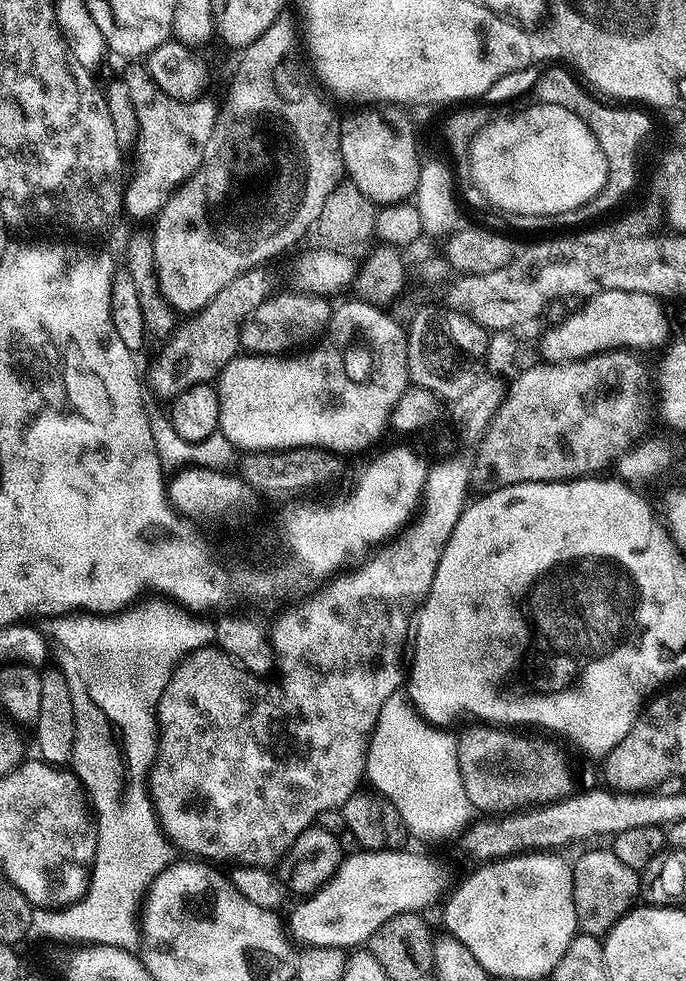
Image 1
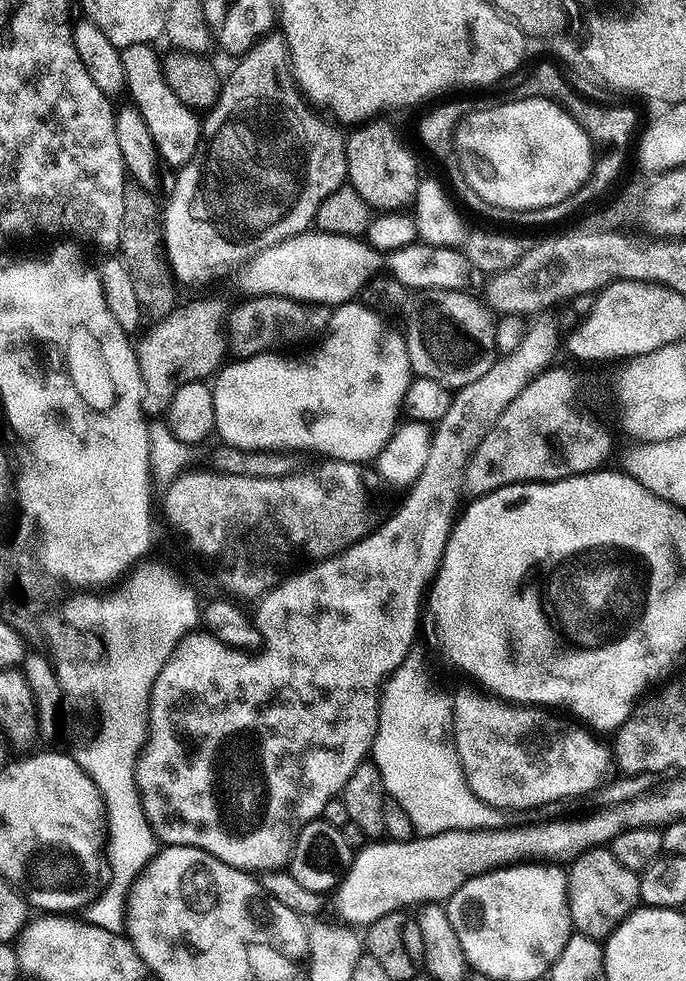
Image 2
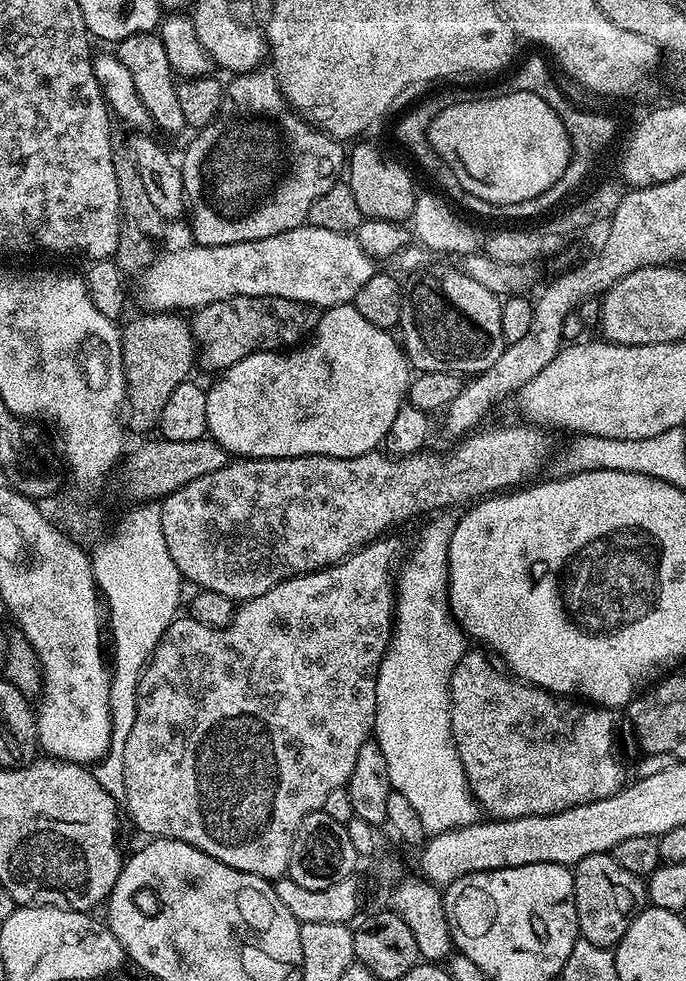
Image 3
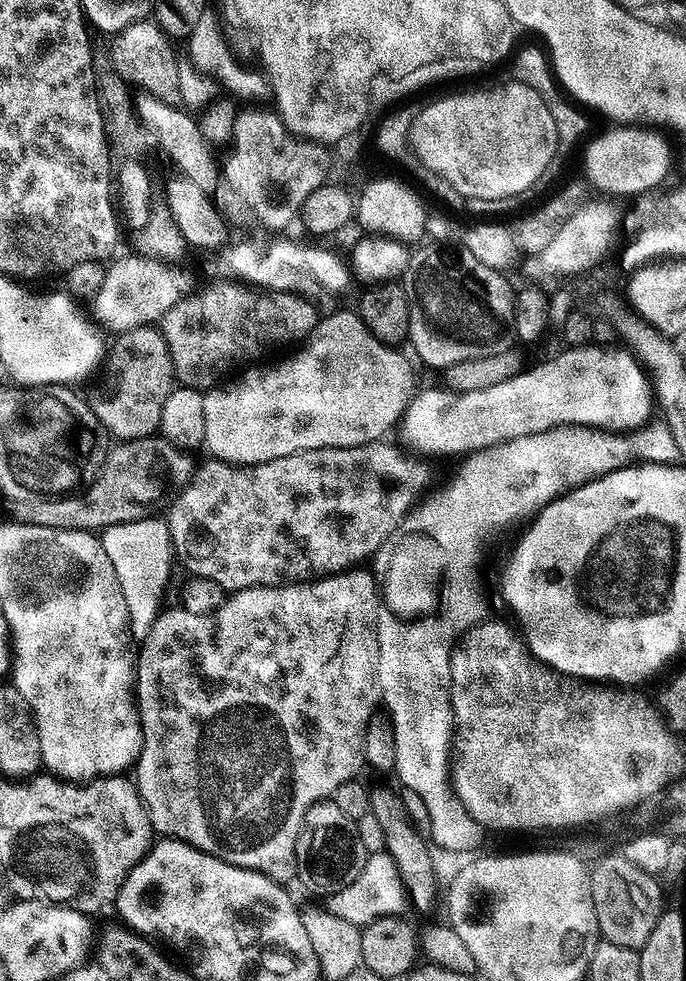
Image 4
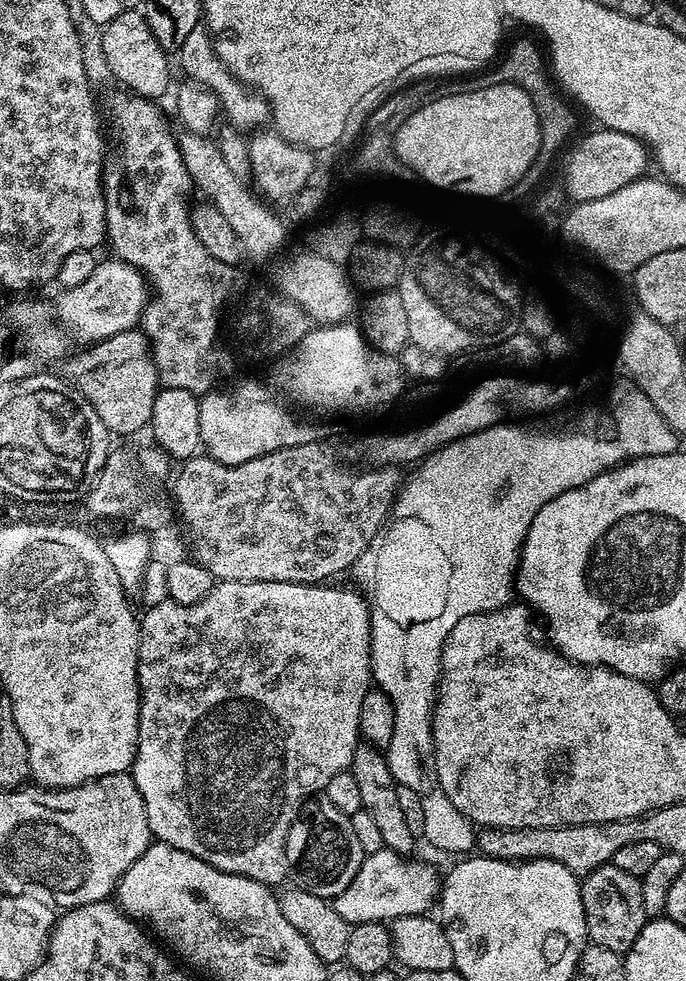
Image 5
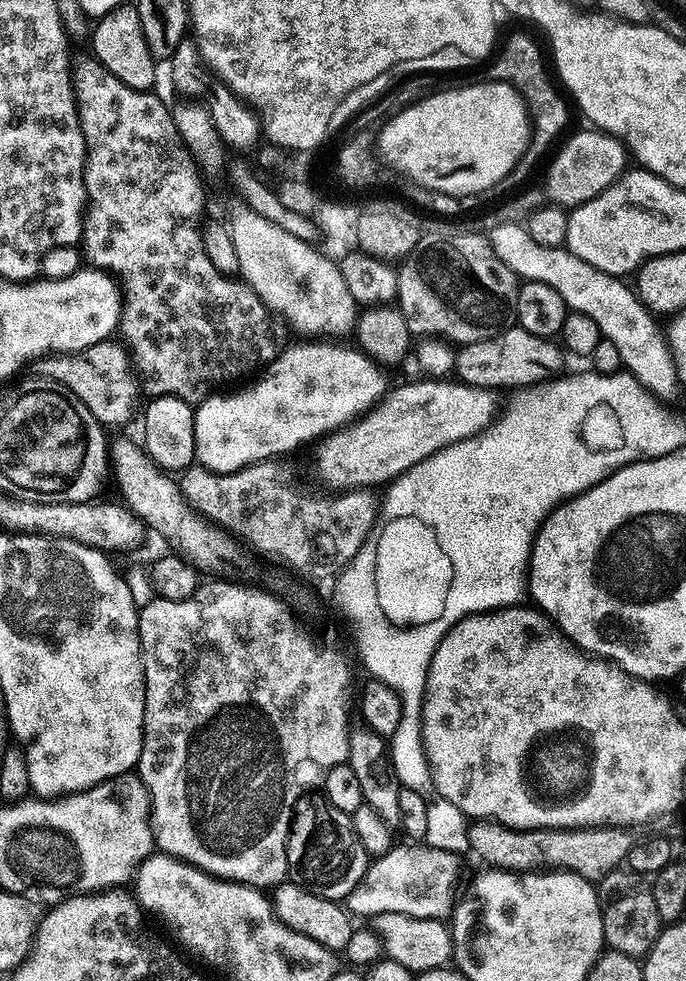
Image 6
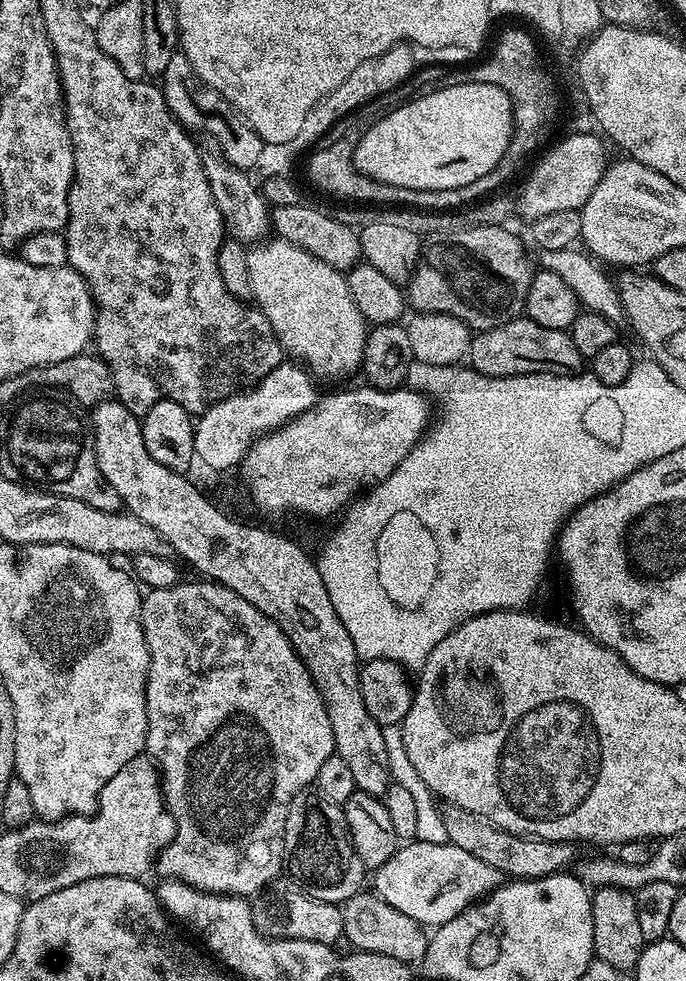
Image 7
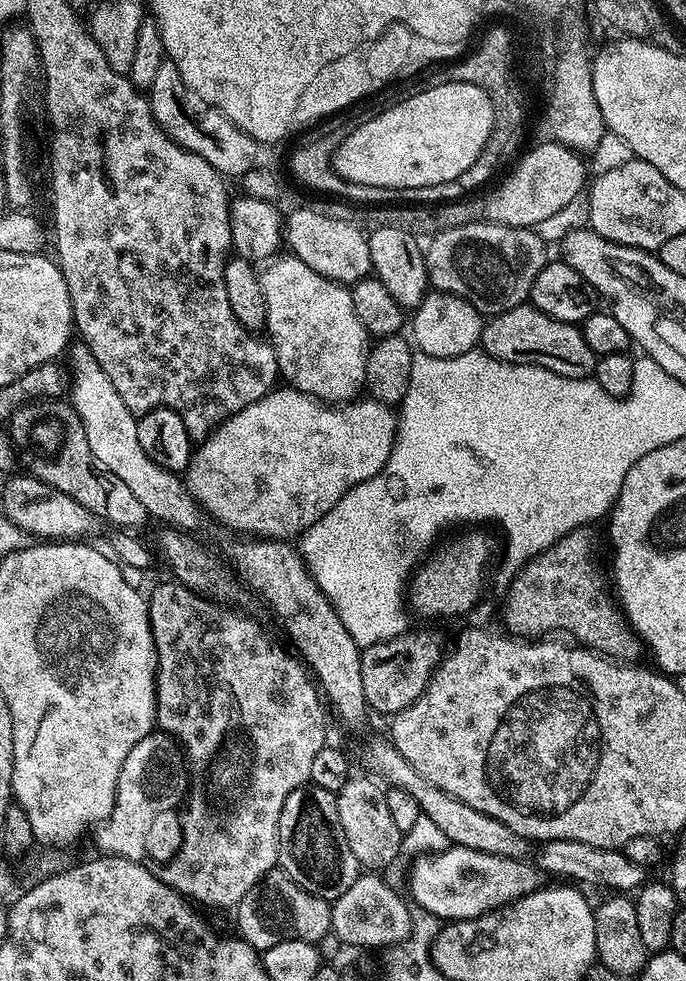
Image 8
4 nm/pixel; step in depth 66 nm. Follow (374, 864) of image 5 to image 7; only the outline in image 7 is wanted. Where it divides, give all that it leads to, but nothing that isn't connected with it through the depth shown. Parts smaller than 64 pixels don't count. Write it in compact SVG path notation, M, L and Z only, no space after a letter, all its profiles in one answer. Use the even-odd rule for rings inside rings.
M420 840L401 845L388 862L375 869L373 876L376 895L430 928L450 922L450 918L465 912L506 880L504 873L486 866L482 858L474 858L474 854L466 854L458 846Z

